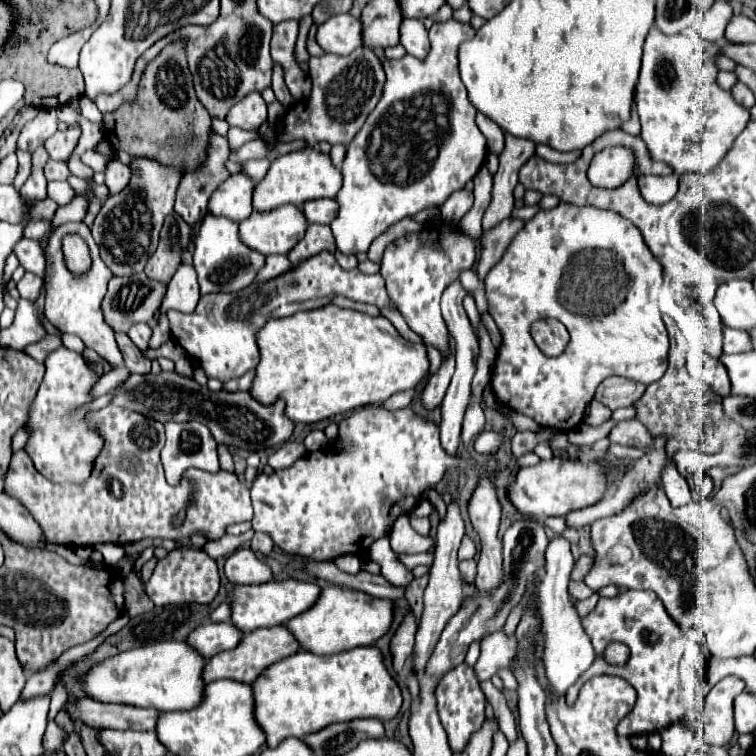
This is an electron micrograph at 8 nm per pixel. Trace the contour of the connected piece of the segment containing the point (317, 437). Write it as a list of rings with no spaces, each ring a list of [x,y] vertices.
[[[310,431],[308,433],[308,437],[304,439],[304,447],[306,447],[306,451],[310,451],[310,453],[314,453],[314,451],[322,451],[322,447],[326,447],[328,445],[328,439],[326,439],[326,435],[324,435],[324,431]]]

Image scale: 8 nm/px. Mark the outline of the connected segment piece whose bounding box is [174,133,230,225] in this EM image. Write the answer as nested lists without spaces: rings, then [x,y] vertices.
[[[212,133],[210,147],[208,147],[208,159],[204,161],[204,165],[182,177],[174,211],[178,215],[182,215],[182,219],[186,223],[196,225],[198,219],[202,219],[206,215],[208,199],[210,199],[212,191],[216,191],[220,187],[220,183],[230,177],[230,173],[226,169],[228,155],[230,153],[228,153],[226,137]]]

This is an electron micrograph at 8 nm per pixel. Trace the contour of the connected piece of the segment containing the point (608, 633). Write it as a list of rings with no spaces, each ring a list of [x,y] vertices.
[[[620,591],[618,597],[606,599],[600,597],[596,609],[582,619],[586,633],[592,639],[596,659],[592,667],[567,690],[565,697],[568,705],[573,705],[578,697],[582,683],[596,675],[608,675],[608,663],[602,659],[604,647],[610,641],[620,641],[630,647],[630,661],[624,667],[614,667],[614,677],[626,679],[636,689],[636,705],[634,709],[620,721],[618,733],[622,737],[632,735],[650,735],[658,733],[672,723],[684,719],[684,715],[694,707],[698,699],[702,699],[710,685],[706,681],[706,673],[698,673],[692,665],[682,663],[684,657],[684,633],[670,619],[662,601],[652,591]]]

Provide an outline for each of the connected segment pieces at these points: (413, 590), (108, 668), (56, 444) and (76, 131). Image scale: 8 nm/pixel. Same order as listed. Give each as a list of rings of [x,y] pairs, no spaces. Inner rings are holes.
[[[428,575],[415,578],[405,591],[405,598],[415,615],[417,626],[424,608],[423,593],[428,584],[428,579]]]
[[[162,641],[146,647],[118,653],[102,663],[96,663],[84,679],[90,697],[104,703],[124,703],[134,707],[154,707],[158,711],[194,709],[202,703],[202,691],[206,683],[202,679],[202,667],[206,659],[188,647],[184,641]]]
[[[60,347],[46,359],[44,381],[30,405],[28,427],[32,427],[32,433],[24,449],[32,457],[34,467],[54,483],[86,481],[92,473],[94,459],[102,449],[100,435],[84,421],[86,411],[80,409],[86,401],[90,401],[88,393],[96,381],[98,377],[76,351]]]
[[[68,127],[66,131],[56,131],[54,137],[50,137],[46,141],[46,149],[48,149],[52,159],[68,161],[78,139],[80,139],[80,127]]]

